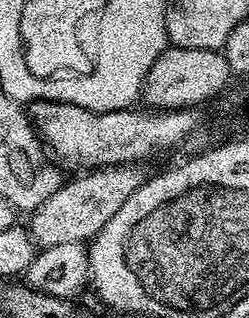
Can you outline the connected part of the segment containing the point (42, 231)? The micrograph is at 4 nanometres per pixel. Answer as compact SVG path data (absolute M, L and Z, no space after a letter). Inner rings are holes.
M142 164L124 166L102 166L99 170L79 173L74 179L63 181L62 187L40 208L29 215L28 233L39 247L55 246L56 244L86 244L98 235L100 228L120 212L120 204L145 184L148 177L147 167Z

